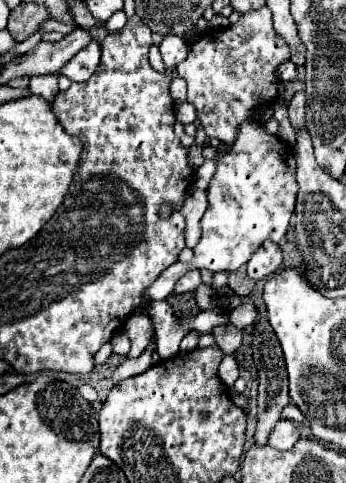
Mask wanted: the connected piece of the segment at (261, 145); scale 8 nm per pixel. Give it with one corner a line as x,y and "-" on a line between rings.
249,122
239,128
239,136
233,144
231,154
217,160
217,172
211,178
207,198
209,208
201,220
203,236
193,248
191,262
177,261
161,273
159,280
149,288
145,302
165,300
173,292
175,282
193,268
207,268
209,272
235,272
245,266
251,254
265,242
279,242
287,228
289,218
295,210
295,156
293,148
263,130
261,124

